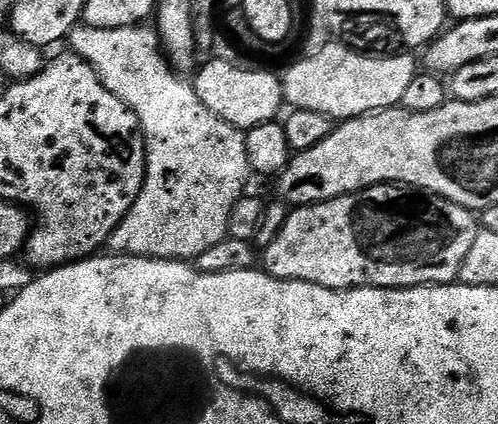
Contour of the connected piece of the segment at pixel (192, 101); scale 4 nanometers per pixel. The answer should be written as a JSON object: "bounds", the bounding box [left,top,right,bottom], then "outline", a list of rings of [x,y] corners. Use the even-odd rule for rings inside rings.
{"bounds":[70,26,250,261],"outline":[[[77,26],[72,30],[70,37],[71,44],[71,51],[75,55],[83,58],[95,70],[98,78],[102,82],[102,86],[106,86],[106,90],[110,90],[110,94],[114,94],[114,98],[121,100],[127,108],[134,110],[134,114],[138,118],[140,129],[144,135],[144,149],[148,155],[148,172],[144,175],[142,190],[138,194],[138,198],[134,202],[130,214],[126,214],[126,218],[114,230],[111,238],[108,239],[107,247],[113,253],[123,254],[125,256],[141,256],[142,258],[150,258],[151,260],[195,261],[197,256],[206,254],[206,250],[210,250],[210,246],[218,246],[218,242],[226,239],[228,236],[230,214],[234,210],[236,203],[240,201],[241,196],[245,195],[247,188],[244,187],[248,184],[250,169],[248,167],[248,159],[246,158],[244,132],[241,129],[230,126],[230,122],[222,122],[222,118],[218,118],[218,114],[214,114],[210,110],[206,110],[206,106],[202,106],[202,98],[198,98],[193,81],[185,78],[169,64],[168,57],[165,56],[164,49],[160,43],[160,33],[151,27],[141,26],[138,28],[119,28],[118,30],[98,30],[97,28],[87,26]]]}

